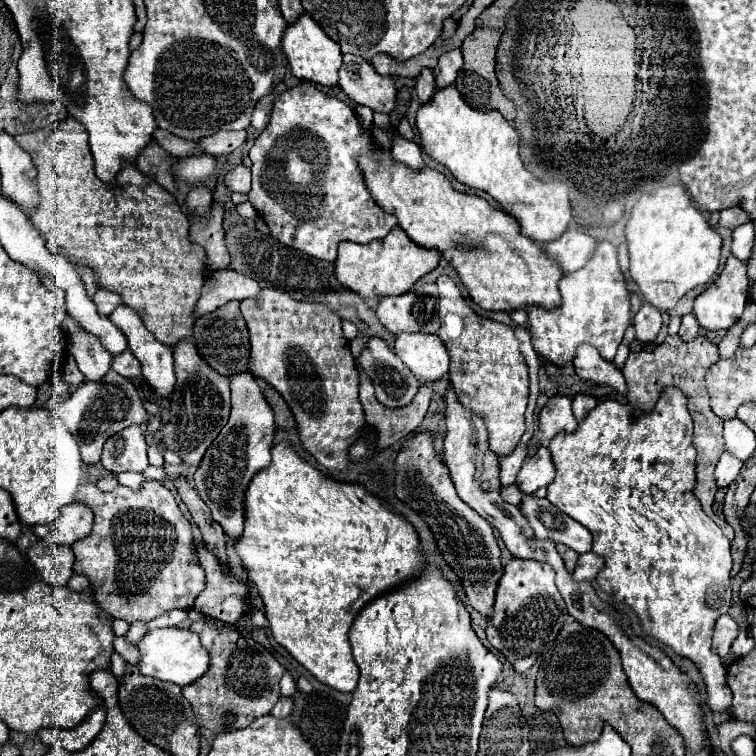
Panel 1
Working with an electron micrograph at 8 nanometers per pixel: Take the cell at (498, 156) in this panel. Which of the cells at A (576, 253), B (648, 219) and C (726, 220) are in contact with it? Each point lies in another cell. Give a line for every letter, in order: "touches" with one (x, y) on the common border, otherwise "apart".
A: touches (554, 240)
B: apart
C: apart

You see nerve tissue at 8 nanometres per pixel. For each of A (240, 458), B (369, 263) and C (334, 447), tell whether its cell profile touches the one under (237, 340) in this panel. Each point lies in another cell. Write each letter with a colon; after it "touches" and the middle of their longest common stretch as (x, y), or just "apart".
A: touches (239, 373)
B: apart
C: touches (248, 335)

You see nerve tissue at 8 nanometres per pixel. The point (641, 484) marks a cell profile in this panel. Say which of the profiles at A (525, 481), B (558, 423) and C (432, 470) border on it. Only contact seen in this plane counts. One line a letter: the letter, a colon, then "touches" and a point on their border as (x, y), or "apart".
A: touches (552, 463)
B: touches (562, 431)
C: apart

